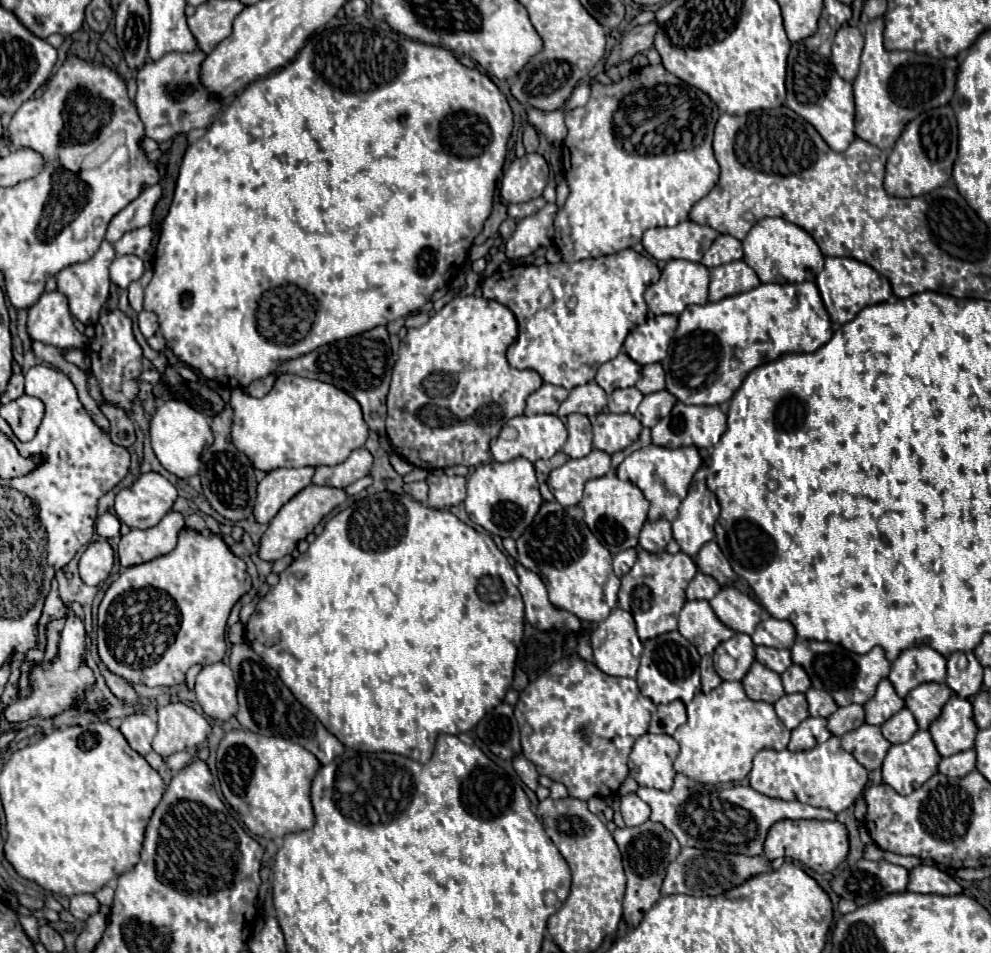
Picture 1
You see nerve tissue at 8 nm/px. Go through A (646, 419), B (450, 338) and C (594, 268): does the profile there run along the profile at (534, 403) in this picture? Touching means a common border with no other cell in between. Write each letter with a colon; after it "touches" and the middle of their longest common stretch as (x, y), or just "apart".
A: apart
B: touches (528, 396)
C: touches (557, 385)

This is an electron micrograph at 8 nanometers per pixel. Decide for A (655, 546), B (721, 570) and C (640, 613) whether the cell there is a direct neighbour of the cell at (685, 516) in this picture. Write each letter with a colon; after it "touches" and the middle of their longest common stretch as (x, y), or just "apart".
A: touches (671, 529)
B: touches (701, 546)
C: touches (686, 554)

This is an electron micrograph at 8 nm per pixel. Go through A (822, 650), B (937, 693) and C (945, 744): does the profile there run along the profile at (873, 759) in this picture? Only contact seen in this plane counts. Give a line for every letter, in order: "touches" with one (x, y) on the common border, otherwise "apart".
A: apart
B: apart
C: apart

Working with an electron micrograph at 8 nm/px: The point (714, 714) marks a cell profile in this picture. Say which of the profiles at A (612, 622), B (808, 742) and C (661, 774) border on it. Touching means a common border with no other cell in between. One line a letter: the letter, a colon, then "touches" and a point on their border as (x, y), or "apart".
A: apart
B: touches (789, 739)
C: touches (677, 753)

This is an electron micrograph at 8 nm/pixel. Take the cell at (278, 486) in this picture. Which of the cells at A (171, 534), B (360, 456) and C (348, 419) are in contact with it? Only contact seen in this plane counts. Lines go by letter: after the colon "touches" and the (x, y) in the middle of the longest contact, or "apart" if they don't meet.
A: apart
B: touches (313, 475)
C: touches (291, 467)

